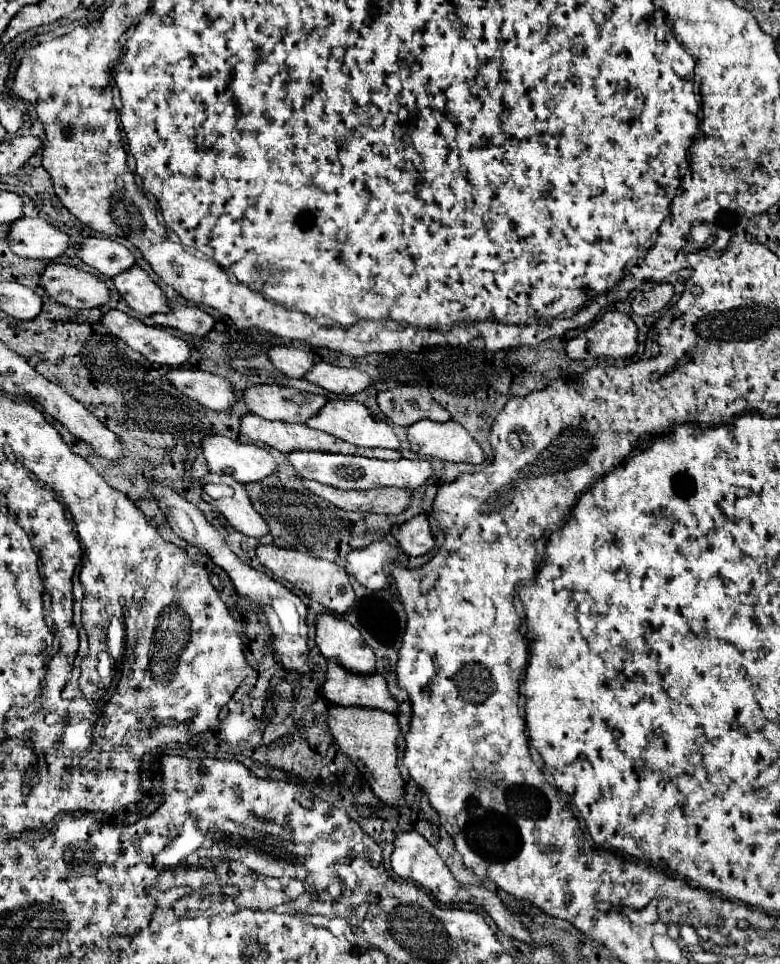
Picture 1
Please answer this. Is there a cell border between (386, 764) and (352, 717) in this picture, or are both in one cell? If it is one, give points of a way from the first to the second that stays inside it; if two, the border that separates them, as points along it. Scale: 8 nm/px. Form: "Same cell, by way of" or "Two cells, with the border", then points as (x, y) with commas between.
Same cell, by way of (373, 740)

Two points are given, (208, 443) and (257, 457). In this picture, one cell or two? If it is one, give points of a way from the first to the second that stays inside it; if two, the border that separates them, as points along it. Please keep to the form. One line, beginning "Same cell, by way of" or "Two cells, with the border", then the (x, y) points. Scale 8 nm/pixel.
Same cell, by way of (231, 454)

